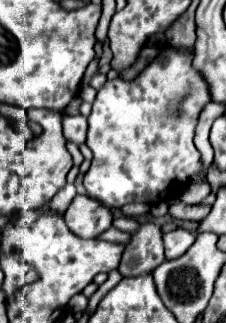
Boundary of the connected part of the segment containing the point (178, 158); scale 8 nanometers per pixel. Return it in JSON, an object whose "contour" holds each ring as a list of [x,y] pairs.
{"contour":[[[164,50],[154,62],[150,62],[146,66],[146,70],[134,80],[134,82],[124,82],[122,78],[116,78],[116,80],[108,80],[104,84],[102,90],[98,90],[96,94],[96,100],[92,104],[92,114],[88,116],[88,148],[92,150],[94,154],[94,160],[92,160],[92,166],[90,170],[86,172],[84,176],[84,188],[88,192],[88,196],[92,196],[94,200],[98,200],[100,204],[106,204],[108,208],[122,208],[124,204],[128,202],[146,202],[146,204],[154,204],[154,202],[162,202],[162,200],[168,200],[170,196],[178,196],[180,190],[186,186],[188,180],[192,180],[192,176],[200,174],[202,172],[202,156],[200,152],[196,150],[194,146],[194,128],[196,128],[196,122],[198,122],[198,114],[200,110],[210,102],[210,96],[208,96],[208,88],[206,88],[206,82],[202,80],[202,76],[192,68],[192,56],[184,54],[184,52],[174,52],[174,50]]]}

